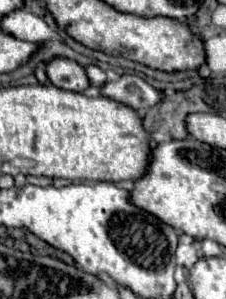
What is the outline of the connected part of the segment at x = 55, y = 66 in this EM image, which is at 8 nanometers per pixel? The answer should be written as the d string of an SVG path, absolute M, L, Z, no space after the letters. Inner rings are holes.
M54 57L46 63L46 75L52 85L68 91L84 91L90 81L84 73L84 67L66 57Z

